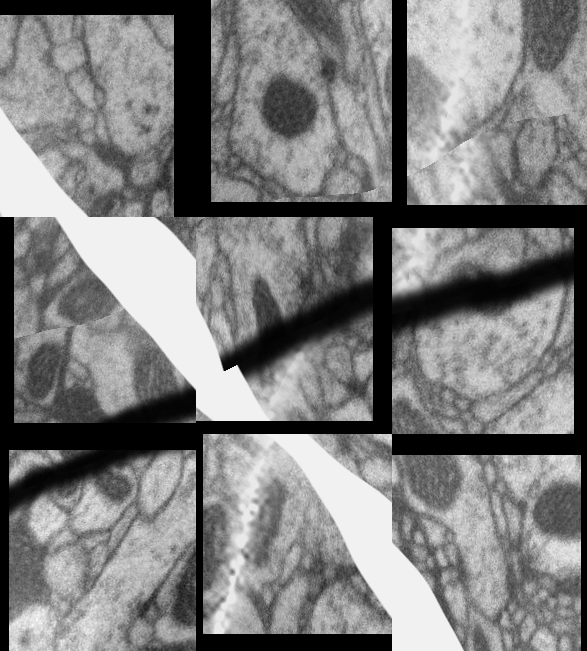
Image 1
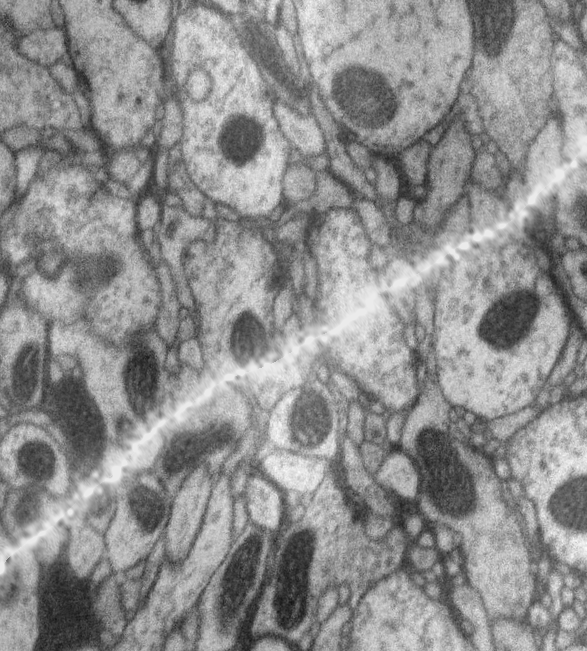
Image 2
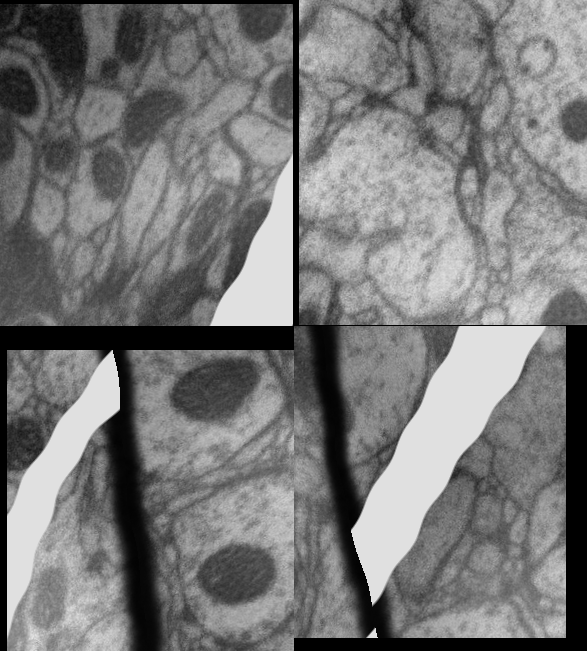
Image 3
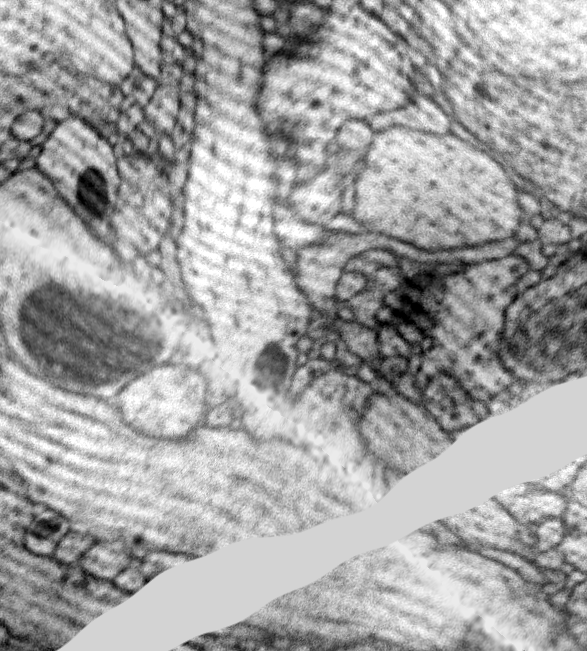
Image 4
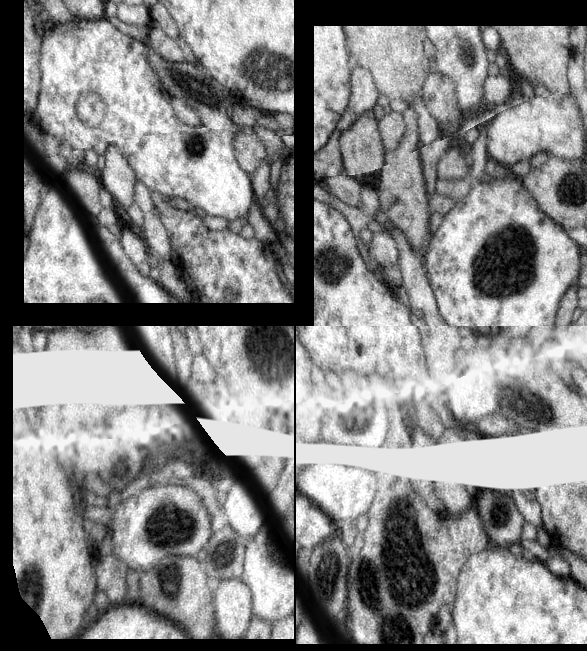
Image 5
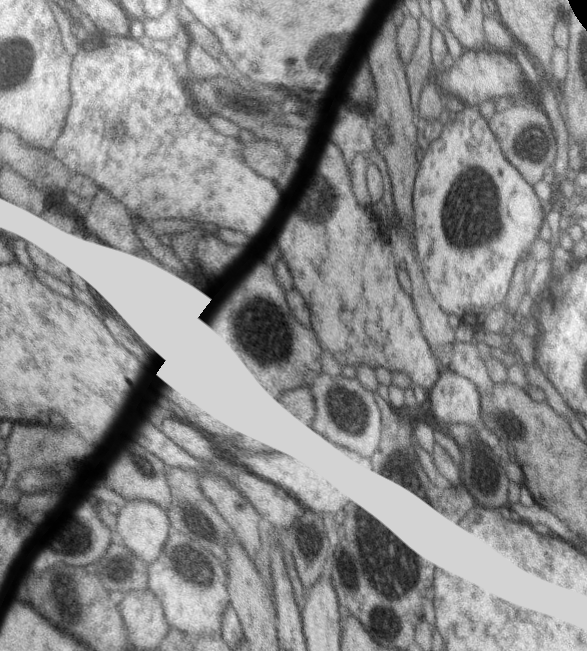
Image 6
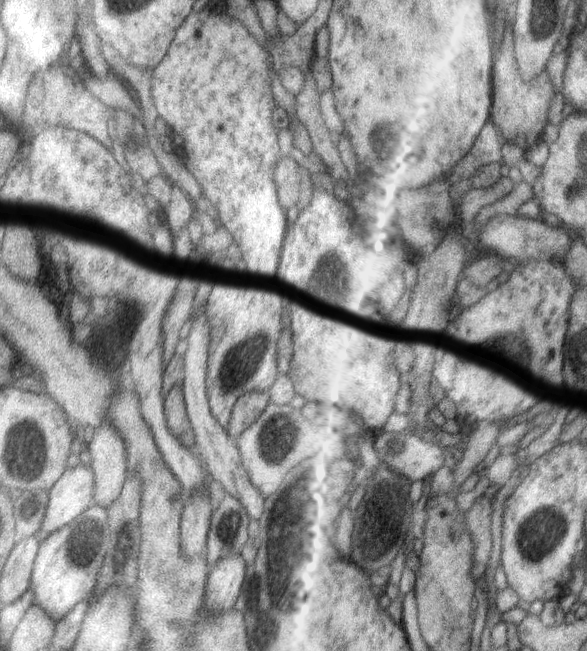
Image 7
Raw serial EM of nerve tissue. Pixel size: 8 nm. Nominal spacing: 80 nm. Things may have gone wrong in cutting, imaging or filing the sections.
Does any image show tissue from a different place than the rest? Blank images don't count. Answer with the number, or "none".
4

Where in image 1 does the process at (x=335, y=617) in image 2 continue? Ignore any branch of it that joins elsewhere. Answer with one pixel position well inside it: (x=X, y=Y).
(x=285, y=624)

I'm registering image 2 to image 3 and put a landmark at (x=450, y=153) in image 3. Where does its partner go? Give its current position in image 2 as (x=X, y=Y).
(x=126, y=191)

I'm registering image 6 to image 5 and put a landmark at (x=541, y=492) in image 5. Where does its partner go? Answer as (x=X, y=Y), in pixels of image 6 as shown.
(x=521, y=452)

